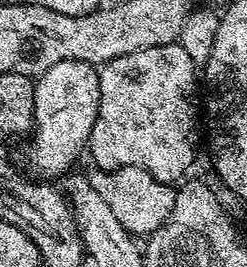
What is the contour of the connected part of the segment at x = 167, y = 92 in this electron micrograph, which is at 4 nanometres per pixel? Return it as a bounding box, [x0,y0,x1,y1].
[87,43,199,182]

